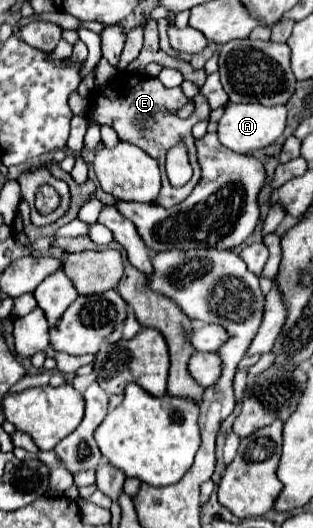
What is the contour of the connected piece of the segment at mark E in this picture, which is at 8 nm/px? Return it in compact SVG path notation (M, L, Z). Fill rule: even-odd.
M129 72L119 74L119 78L109 88L105 88L103 92L95 92L95 96L97 96L95 100L91 96L91 110L89 110L95 116L95 120L99 124L109 124L117 132L121 140L131 142L131 144L143 148L149 156L157 158L161 171L162 186L159 196L155 198L155 204L159 204L163 208L171 208L171 206L181 204L191 194L191 190L195 188L195 184L201 178L201 166L199 166L199 160L197 159L197 148L195 148L195 140L193 140L191 128L197 122L209 118L211 108L207 104L207 98L197 94L193 98L193 106L195 106L193 114L189 118L180 118L175 115L175 112L183 108L189 102L189 98L185 98L179 88L165 88L157 78L145 76L145 74L129 74ZM179 140L185 140L189 160L193 168L193 178L183 188L171 186L165 175L165 154L167 154L167 148L175 146Z

